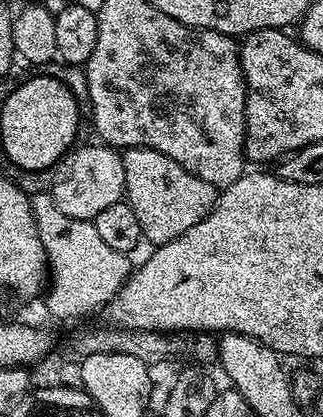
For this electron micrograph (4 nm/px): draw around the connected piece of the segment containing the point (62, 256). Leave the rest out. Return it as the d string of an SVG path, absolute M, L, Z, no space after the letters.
M51 192L35 194L32 210L36 216L38 235L48 256L50 288L47 290L48 309L60 321L76 321L105 308L116 298L116 292L123 287L134 265L129 254L114 251L98 235L98 227L92 221L70 219L54 203Z

